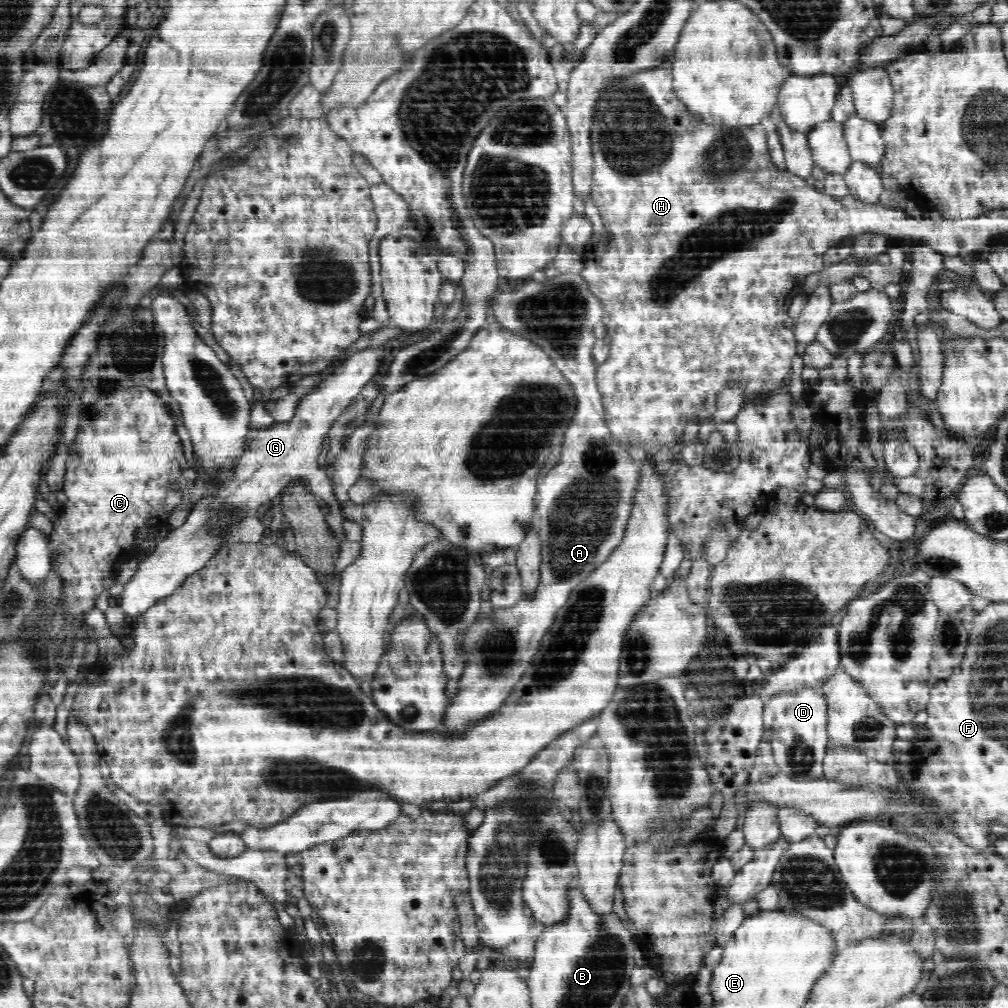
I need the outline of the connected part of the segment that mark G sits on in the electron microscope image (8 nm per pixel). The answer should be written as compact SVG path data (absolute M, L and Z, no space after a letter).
M382 350L354 352L352 356L336 366L334 372L322 380L310 394L302 398L294 416L288 422L275 422L269 427L249 429L247 436L249 444L245 456L237 467L233 482L226 490L220 492L220 501L233 501L233 504L240 504L243 508L254 512L263 504L270 503L272 498L276 498L291 481L302 479L310 487L312 494L330 504L329 513L325 517L326 523L338 539L345 539L343 526L345 517L340 500L336 499L335 487L328 473L318 467L317 459L322 454L328 432L334 422L342 416L344 408L350 406L352 400L360 394L362 387L380 373L381 370L378 368L380 360L382 360Z

